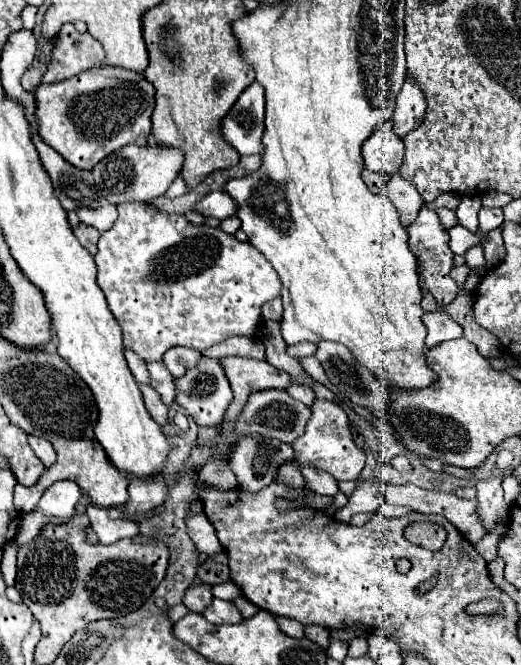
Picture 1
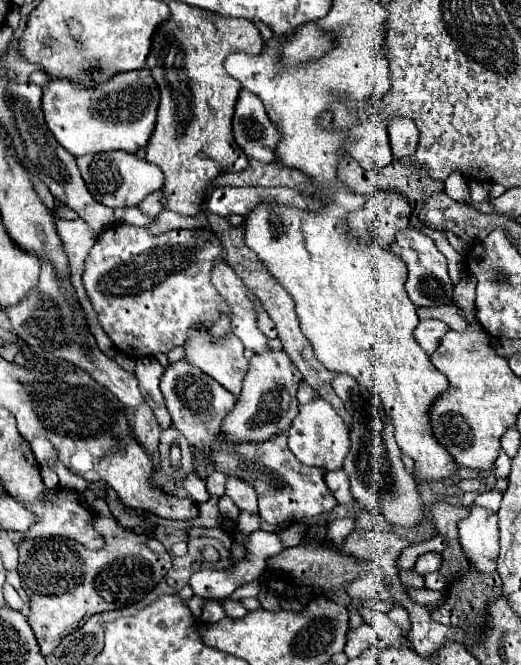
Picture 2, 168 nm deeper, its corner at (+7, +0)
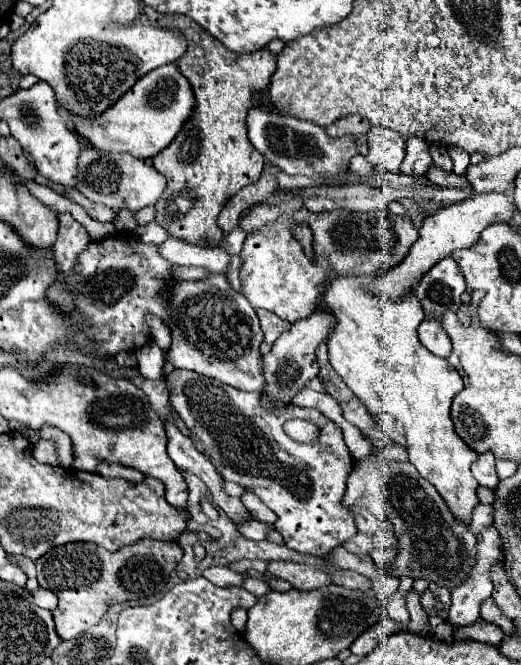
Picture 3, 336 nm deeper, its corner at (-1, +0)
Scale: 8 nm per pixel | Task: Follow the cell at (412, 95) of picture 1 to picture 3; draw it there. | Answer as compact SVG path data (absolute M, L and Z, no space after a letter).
M411 135L407 137L407 155L401 163L401 173L405 175L413 175L413 177L419 177L419 175L425 175L427 169L431 167L433 159L431 159L431 153L429 153L429 145L425 141L421 141L417 135Z

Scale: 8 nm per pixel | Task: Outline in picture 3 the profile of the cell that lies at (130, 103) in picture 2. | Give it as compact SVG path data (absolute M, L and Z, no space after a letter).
M175 63L157 67L141 77L127 93L123 93L107 111L89 119L69 113L75 133L93 149L107 153L131 153L133 157L155 157L179 133L185 117L193 111L193 93L189 81L181 77Z

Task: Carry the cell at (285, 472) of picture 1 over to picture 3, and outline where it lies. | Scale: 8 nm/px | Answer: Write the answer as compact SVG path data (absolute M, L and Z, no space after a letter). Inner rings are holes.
M175 369L173 373L165 377L165 383L169 389L169 403L177 411L177 415L183 419L187 429L191 431L195 447L203 455L207 455L207 459L215 465L217 473L225 481L239 483L245 489L253 491L279 517L275 521L275 529L283 535L287 547L299 553L321 557L357 533L351 509L341 505L345 485L347 485L347 475L353 467L353 457L349 455L341 429L331 419L327 419L321 411L293 405L293 409L287 409L287 411L281 409L281 413L269 413L269 409L261 409L259 391L257 393L237 391L217 379L211 379L207 375L187 371L187 369ZM289 419L311 421L313 425L319 427L319 439L315 443L299 443L291 439L283 431L283 425Z

